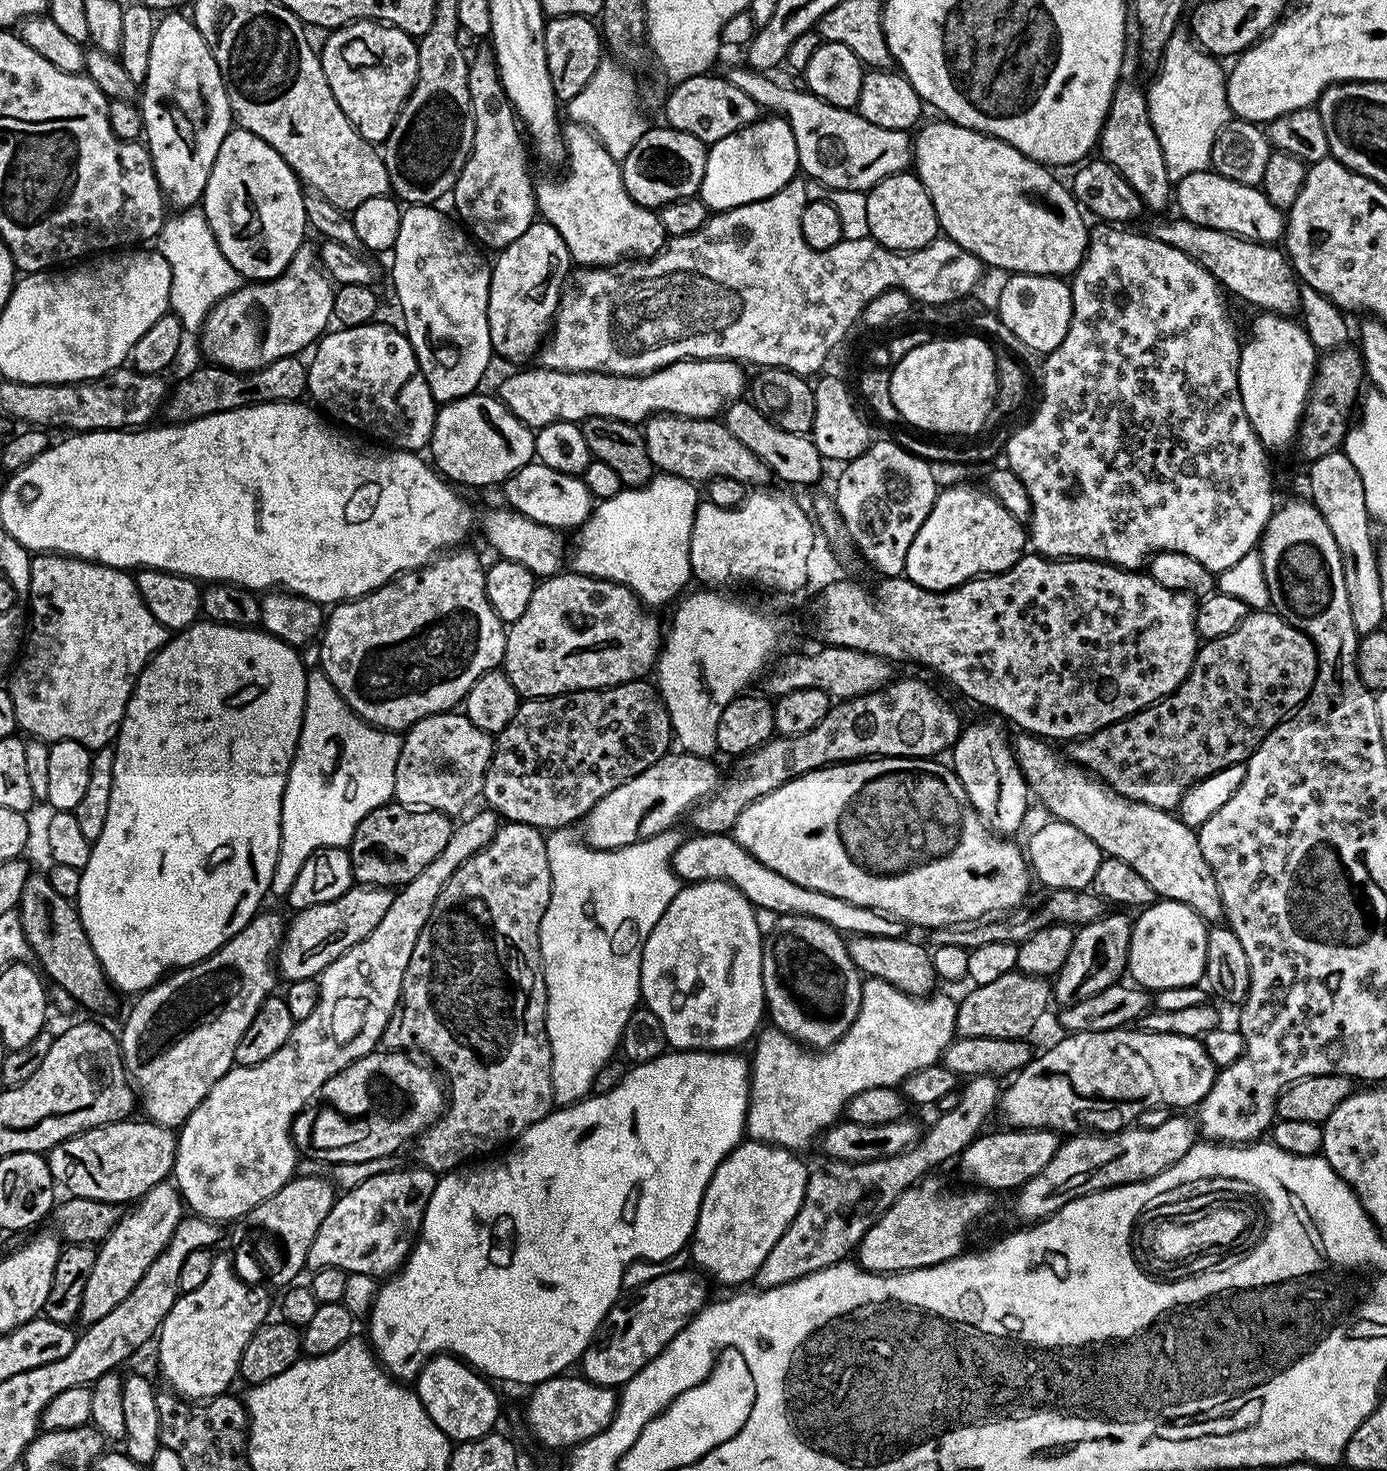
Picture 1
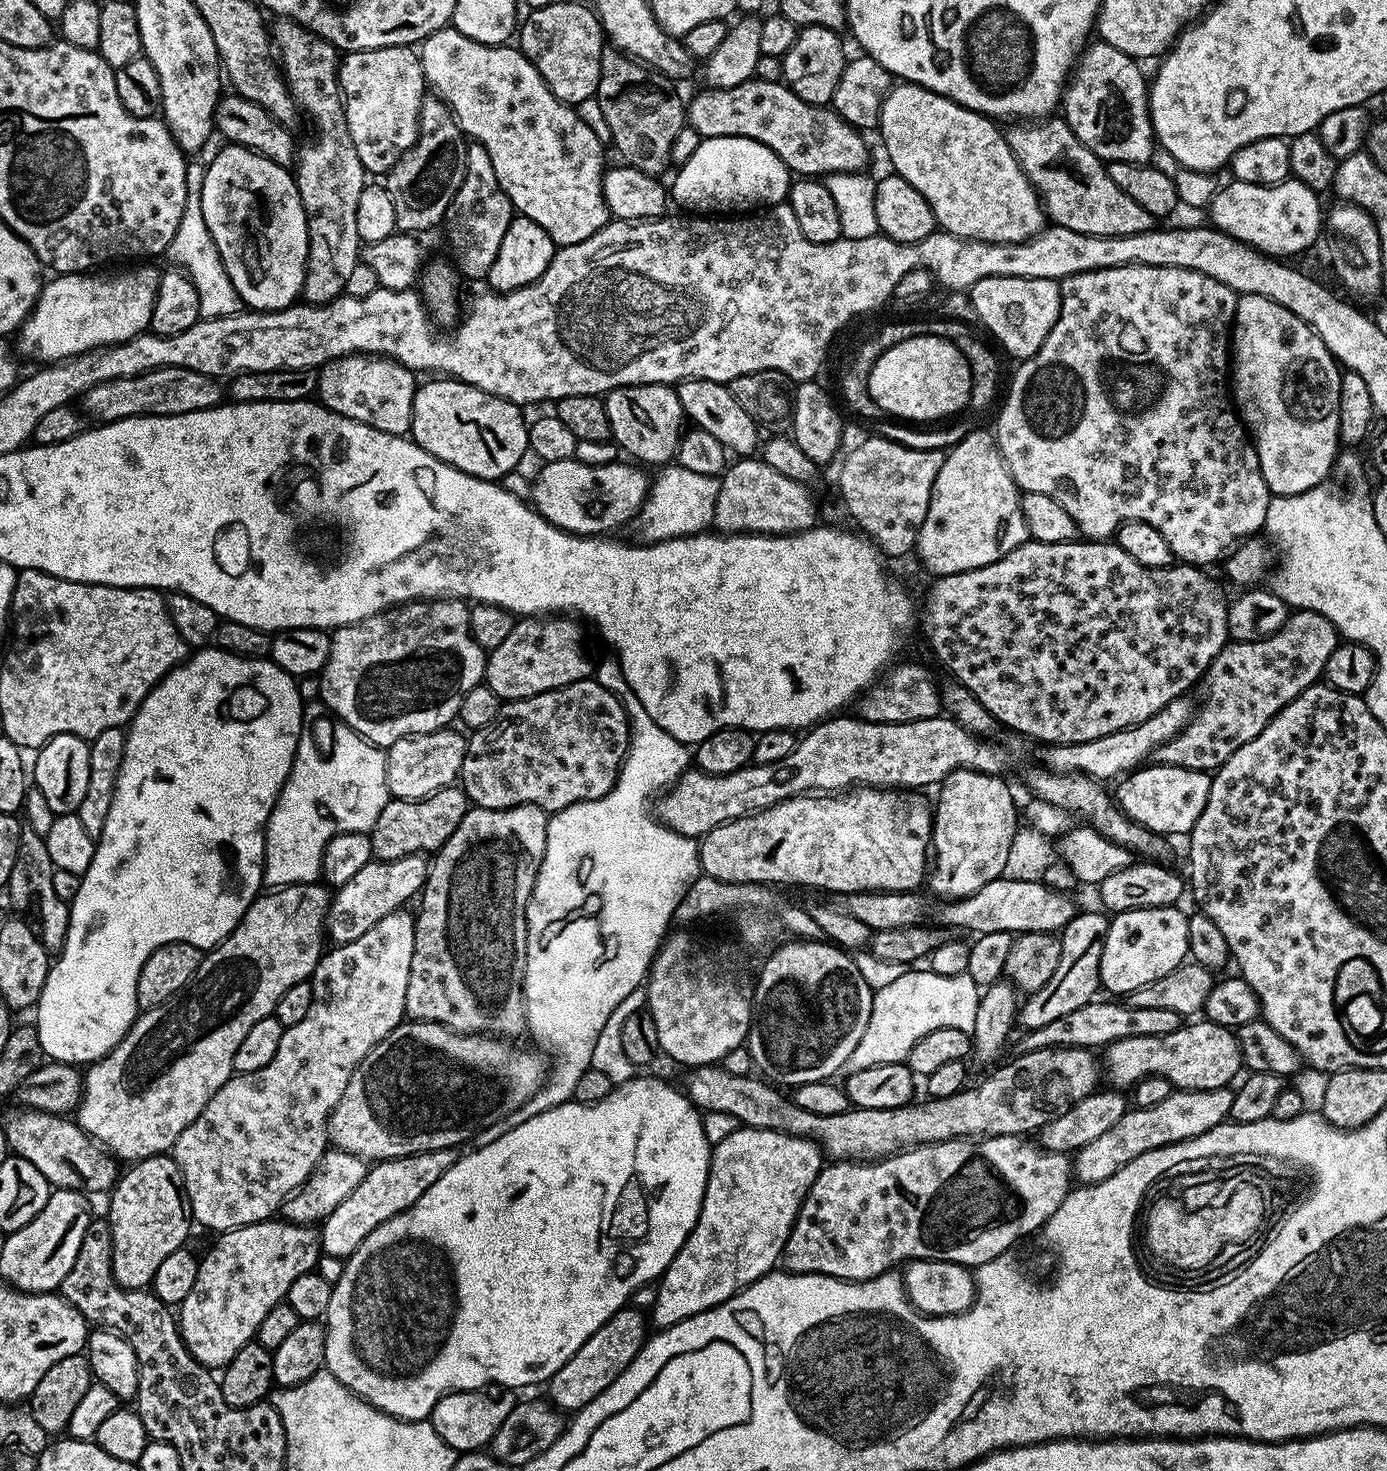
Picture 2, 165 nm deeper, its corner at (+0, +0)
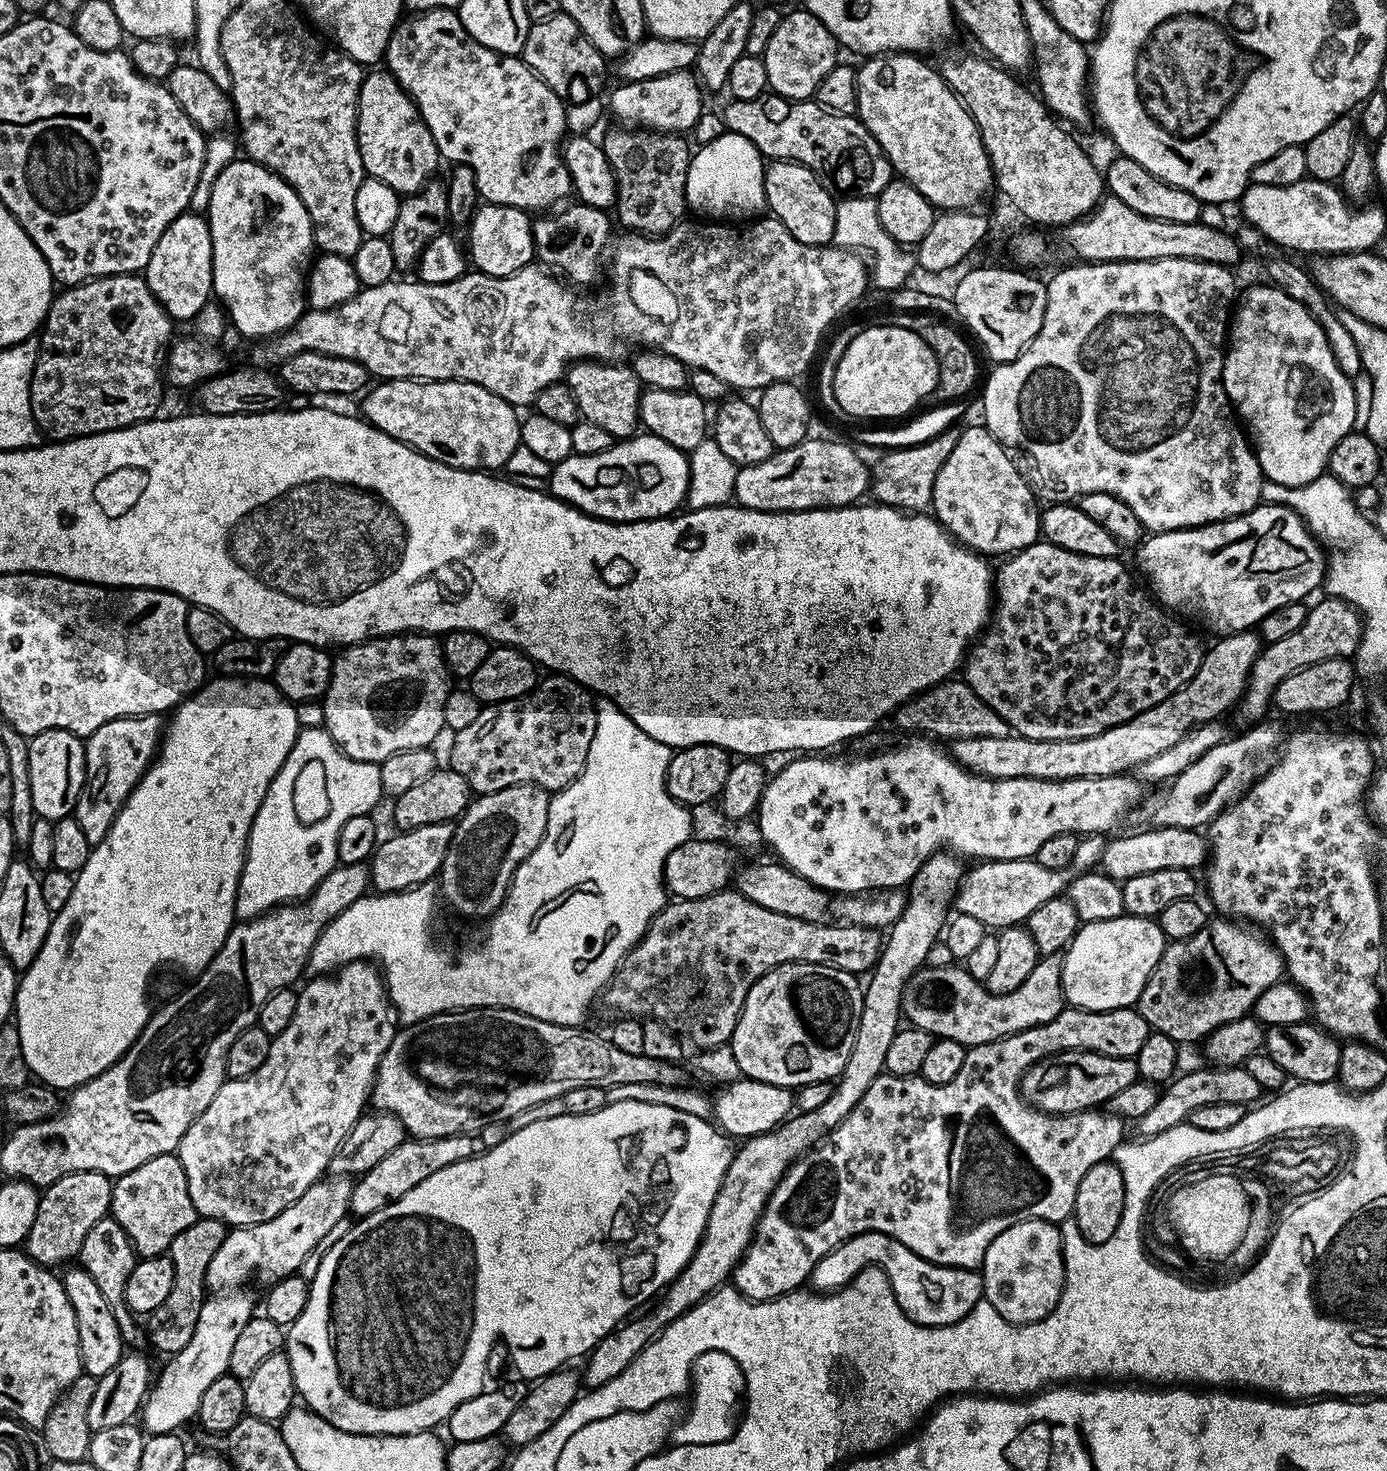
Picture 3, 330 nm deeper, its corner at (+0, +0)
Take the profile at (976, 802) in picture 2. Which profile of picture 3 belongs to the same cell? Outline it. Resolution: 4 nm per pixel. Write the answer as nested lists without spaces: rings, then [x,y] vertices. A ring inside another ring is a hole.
[[[947,850],[935,852],[912,880],[910,891],[913,896],[907,897],[898,922],[892,924],[883,941],[876,967],[867,977],[868,984],[866,980],[863,985],[864,1005],[862,1018],[858,1022],[858,1034],[854,1034],[850,1058],[846,1058],[846,1066],[835,1081],[830,1099],[824,1105],[818,1106],[818,1110],[793,1115],[771,1132],[747,1137],[741,1143],[744,1145],[733,1151],[732,1161],[722,1178],[722,1186],[708,1215],[704,1236],[698,1242],[690,1262],[659,1293],[658,1299],[651,1305],[653,1308],[645,1316],[633,1315],[627,1322],[621,1323],[615,1332],[606,1334],[606,1338],[602,1338],[592,1347],[583,1361],[582,1384],[585,1389],[606,1386],[606,1382],[622,1374],[622,1370],[626,1370],[626,1366],[630,1366],[630,1362],[634,1362],[640,1351],[655,1336],[660,1336],[670,1322],[686,1314],[686,1310],[690,1310],[698,1301],[705,1300],[731,1277],[737,1262],[750,1246],[752,1236],[756,1233],[756,1223],[760,1221],[770,1194],[778,1186],[784,1172],[799,1156],[804,1155],[809,1148],[816,1147],[829,1132],[842,1123],[846,1114],[850,1114],[850,1110],[854,1110],[854,1106],[862,1102],[862,1094],[870,1090],[870,1082],[874,1082],[885,1071],[886,1053],[902,1024],[900,999],[904,987],[919,968],[925,967],[927,960],[924,959],[931,954],[936,939],[939,941],[945,931],[956,890],[960,887],[966,871],[965,865],[959,863],[963,864]]]

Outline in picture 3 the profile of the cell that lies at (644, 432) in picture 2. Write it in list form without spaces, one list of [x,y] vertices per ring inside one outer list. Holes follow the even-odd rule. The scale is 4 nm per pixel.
[[[586,360],[569,367],[566,373],[568,389],[578,402],[583,419],[602,426],[613,438],[631,438],[637,435],[640,419],[642,385],[635,370],[624,362],[597,362]]]

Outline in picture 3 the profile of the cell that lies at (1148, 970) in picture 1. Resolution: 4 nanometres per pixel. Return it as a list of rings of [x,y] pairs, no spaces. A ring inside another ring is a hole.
[[[1123,915],[1118,918],[1110,918],[1106,922],[1090,922],[1089,924],[1081,923],[1076,930],[1076,935],[1072,937],[1071,944],[1068,945],[1063,953],[1062,959],[1064,965],[1060,971],[1060,984],[1064,987],[1064,999],[1073,1008],[1085,1008],[1091,1012],[1105,1012],[1106,1010],[1114,1010],[1115,1008],[1131,1008],[1137,1003],[1142,994],[1142,990],[1146,986],[1146,982],[1152,976],[1152,971],[1158,966],[1158,962],[1162,958],[1166,947],[1166,937],[1160,929],[1159,923],[1155,919],[1146,916],[1130,916]]]

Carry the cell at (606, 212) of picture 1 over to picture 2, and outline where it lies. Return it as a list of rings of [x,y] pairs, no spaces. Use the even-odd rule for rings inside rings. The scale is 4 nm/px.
[[[449,26],[439,28],[420,41],[418,55],[425,85],[448,103],[465,137],[485,148],[493,163],[498,185],[506,198],[512,200],[512,207],[519,215],[538,222],[557,246],[582,242],[609,224],[608,207],[602,194],[605,145],[598,134],[582,122],[573,105],[563,104],[550,94],[550,86],[546,86],[542,74],[534,70],[519,47],[474,42]]]

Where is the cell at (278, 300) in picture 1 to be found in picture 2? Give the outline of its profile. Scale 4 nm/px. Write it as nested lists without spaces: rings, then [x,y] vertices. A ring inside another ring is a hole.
[[[277,19],[270,31],[278,53],[278,63],[284,73],[284,81],[295,98],[297,105],[312,119],[316,127],[316,137],[309,144],[301,143],[298,148],[298,159],[294,165],[294,179],[300,201],[308,223],[308,270],[304,273],[303,299],[309,304],[329,304],[343,293],[346,282],[354,266],[362,260],[362,241],[358,234],[358,198],[366,183],[366,173],[358,150],[354,150],[354,138],[346,126],[344,96],[340,93],[341,53],[330,42],[314,34],[306,26],[293,20]]]

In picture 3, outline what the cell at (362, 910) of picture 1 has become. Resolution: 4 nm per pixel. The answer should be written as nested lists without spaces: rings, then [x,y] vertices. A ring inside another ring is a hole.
[[[434,822],[430,826],[418,826],[418,830],[397,831],[389,840],[381,839],[370,857],[372,888],[377,893],[404,892],[429,883],[439,873],[448,853],[454,828],[449,822]]]

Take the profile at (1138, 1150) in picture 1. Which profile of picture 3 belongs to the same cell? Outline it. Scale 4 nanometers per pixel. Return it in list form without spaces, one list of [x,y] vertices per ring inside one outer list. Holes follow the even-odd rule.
[[[1207,1067],[1208,1068],[1196,1068],[1193,1072],[1183,1073],[1183,1071],[1181,1071],[1179,1075],[1161,1091],[1158,1102],[1154,1102],[1154,1106],[1151,1107],[1146,1114],[1142,1114],[1142,1118],[1138,1121],[1138,1128],[1140,1128],[1141,1132],[1139,1132],[1139,1135],[1141,1137],[1157,1136],[1168,1128],[1173,1128],[1174,1126],[1185,1123],[1188,1116],[1194,1114],[1194,1110],[1198,1110],[1198,1106],[1214,1106],[1222,1102],[1234,1102],[1235,1104],[1252,1106],[1261,1099],[1261,1086],[1259,1082],[1250,1075],[1246,1067]]]

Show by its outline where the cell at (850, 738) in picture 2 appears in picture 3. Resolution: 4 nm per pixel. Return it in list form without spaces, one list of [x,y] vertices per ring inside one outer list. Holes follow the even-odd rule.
[[[1255,631],[1236,632],[1233,636],[1221,636],[1215,641],[1217,644],[1207,649],[1204,654],[1204,661],[1198,666],[1198,670],[1194,674],[1194,678],[1190,678],[1188,684],[1183,684],[1181,688],[1174,694],[1170,694],[1170,698],[1166,698],[1162,702],[1158,702],[1158,706],[1150,706],[1150,710],[1142,710],[1142,714],[1138,714],[1134,718],[1130,718],[1130,722],[1114,726],[1110,730],[1106,730],[1097,736],[1090,738],[1074,738],[1073,740],[1031,740],[1025,736],[1009,734],[1002,738],[962,738],[961,740],[953,740],[950,744],[950,755],[955,758],[969,772],[976,772],[979,776],[987,776],[990,780],[1005,780],[1006,778],[1034,778],[1035,780],[1073,780],[1074,778],[1086,778],[1087,776],[1119,776],[1121,774],[1131,773],[1139,767],[1139,764],[1146,762],[1150,758],[1162,754],[1162,750],[1170,750],[1170,746],[1174,746],[1174,742],[1178,742],[1184,737],[1191,728],[1196,728],[1199,724],[1211,724],[1221,719],[1223,712],[1228,712],[1237,707],[1240,703],[1241,696],[1244,695],[1244,687],[1248,684],[1248,675],[1254,666],[1254,662],[1258,658],[1262,647],[1262,641]]]

